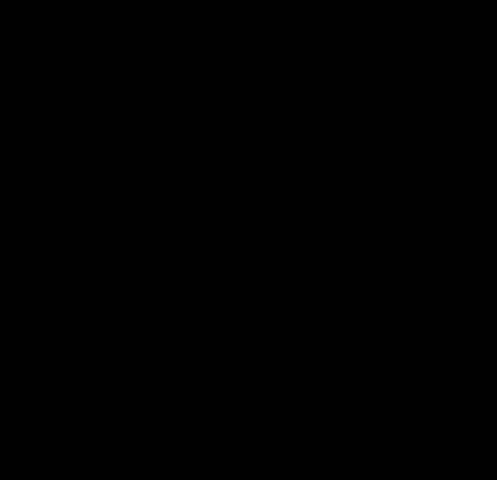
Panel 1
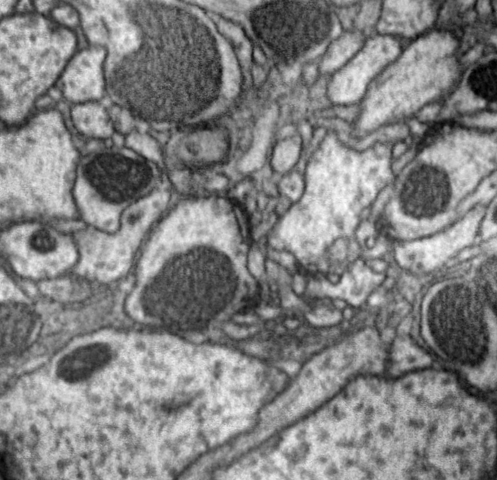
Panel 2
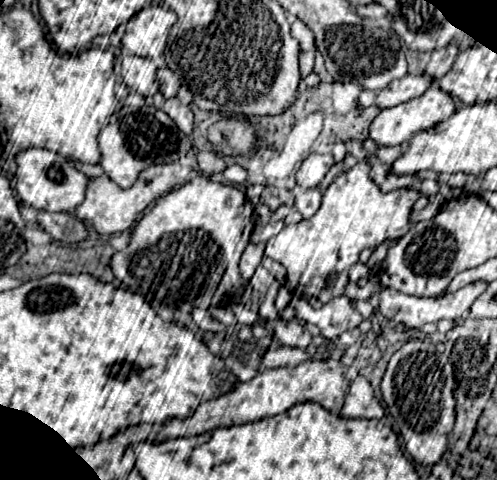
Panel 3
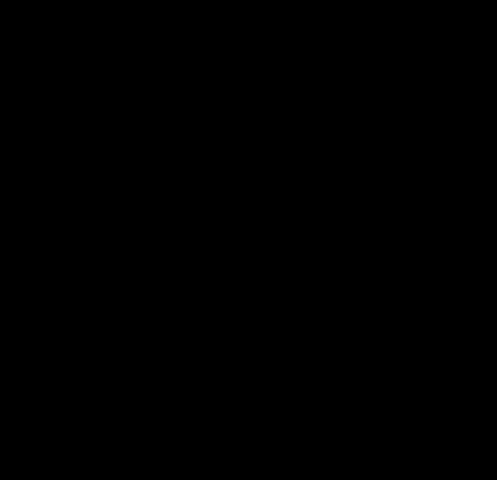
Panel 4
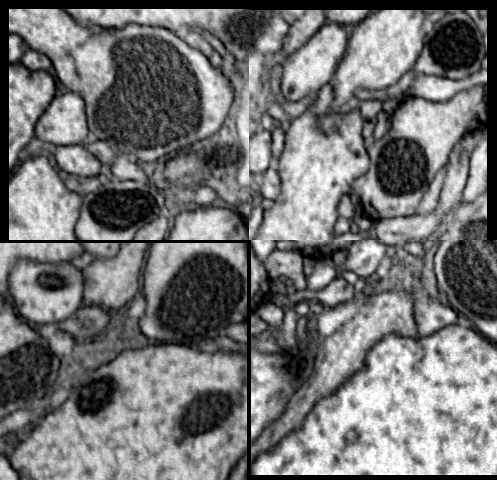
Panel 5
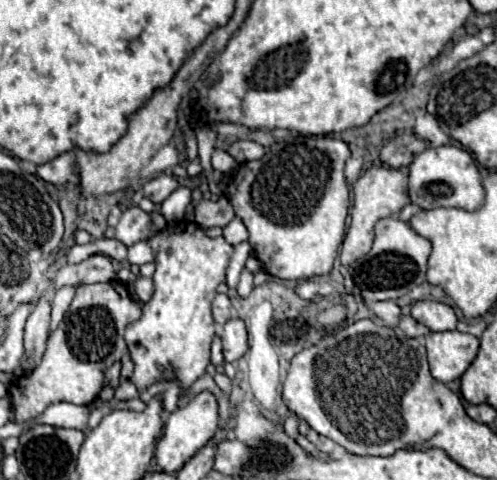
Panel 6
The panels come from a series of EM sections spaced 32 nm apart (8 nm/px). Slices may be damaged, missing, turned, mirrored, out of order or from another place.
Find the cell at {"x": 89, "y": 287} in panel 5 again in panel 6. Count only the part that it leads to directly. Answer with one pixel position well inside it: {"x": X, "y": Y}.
{"x": 380, "y": 194}

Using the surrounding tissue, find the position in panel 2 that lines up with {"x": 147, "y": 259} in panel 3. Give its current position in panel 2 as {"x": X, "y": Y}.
{"x": 159, "y": 291}

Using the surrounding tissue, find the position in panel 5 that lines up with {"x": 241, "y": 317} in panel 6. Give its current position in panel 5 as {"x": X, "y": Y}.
{"x": 250, "y": 173}

